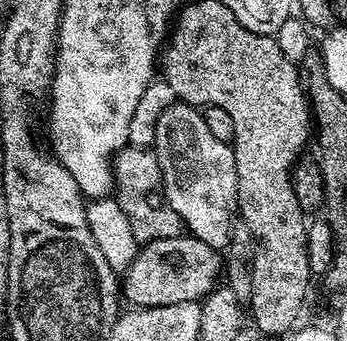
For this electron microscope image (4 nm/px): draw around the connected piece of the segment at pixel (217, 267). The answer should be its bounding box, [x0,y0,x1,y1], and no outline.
[120,236,224,308]

